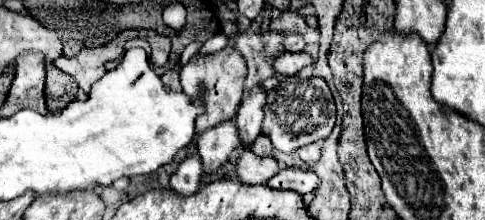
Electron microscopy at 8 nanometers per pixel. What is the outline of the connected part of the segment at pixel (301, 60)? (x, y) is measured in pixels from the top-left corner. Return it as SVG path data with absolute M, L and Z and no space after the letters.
M284 52L276 58L274 62L274 68L278 74L296 74L298 70L302 70L304 66L310 66L314 64L312 62L312 56L308 52L300 52L300 54L292 54L292 52Z

